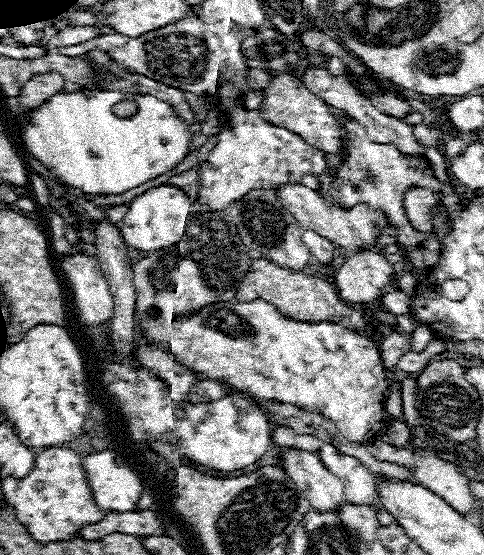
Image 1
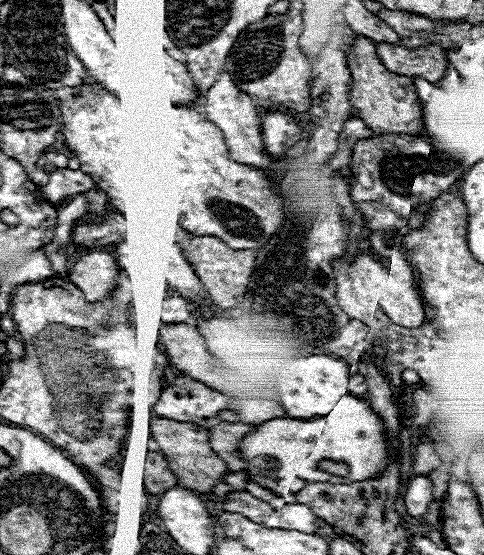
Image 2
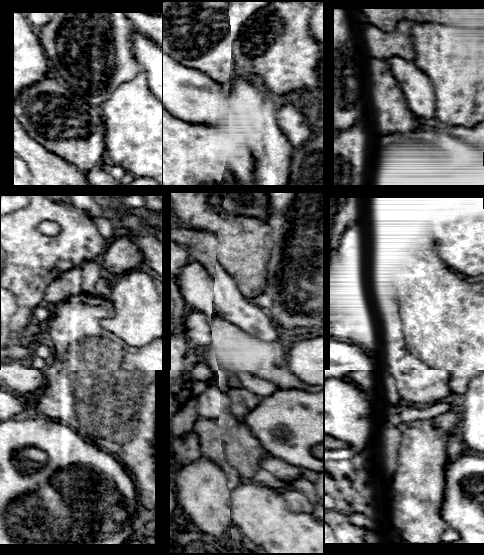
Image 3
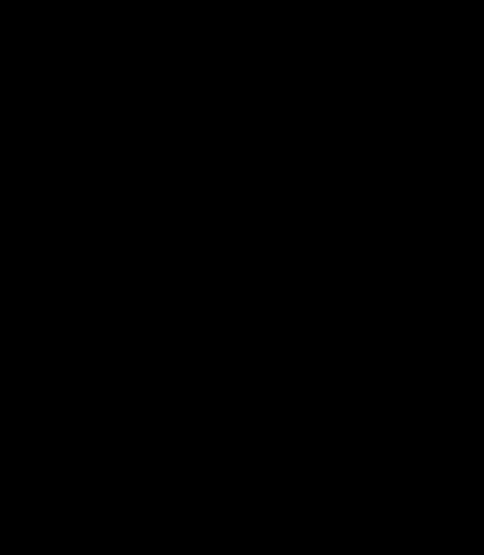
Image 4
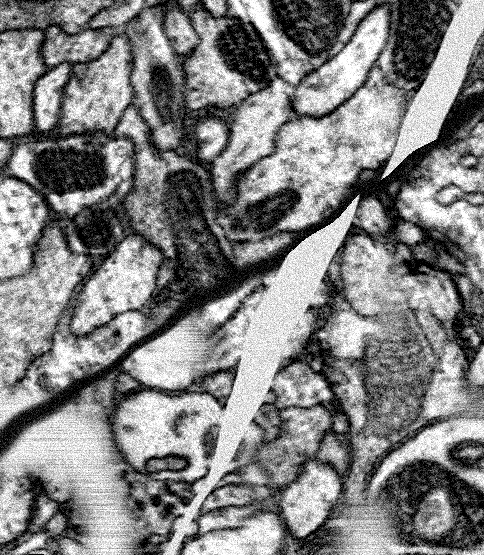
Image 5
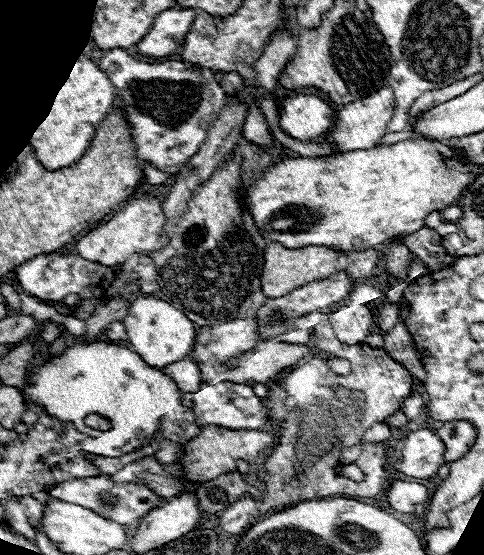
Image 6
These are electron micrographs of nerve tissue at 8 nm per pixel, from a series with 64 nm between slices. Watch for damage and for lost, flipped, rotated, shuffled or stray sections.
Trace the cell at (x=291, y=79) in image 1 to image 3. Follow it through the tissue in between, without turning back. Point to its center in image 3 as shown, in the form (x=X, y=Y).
(x=244, y=451)

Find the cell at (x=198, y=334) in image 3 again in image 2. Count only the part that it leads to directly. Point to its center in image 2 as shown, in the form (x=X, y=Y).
(x=174, y=311)

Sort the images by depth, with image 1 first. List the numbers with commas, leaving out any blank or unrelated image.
1, 6, 2, 5, 3

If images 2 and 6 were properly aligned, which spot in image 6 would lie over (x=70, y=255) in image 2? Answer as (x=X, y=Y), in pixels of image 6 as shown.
(x=375, y=319)

